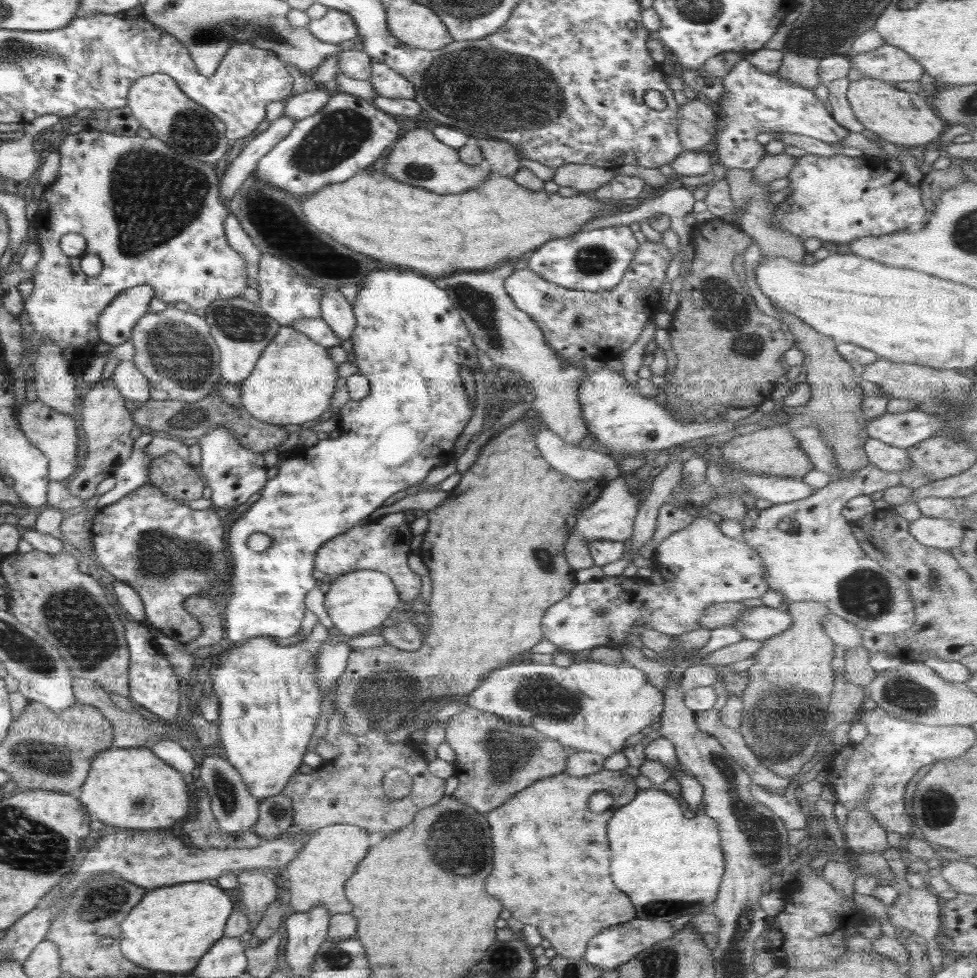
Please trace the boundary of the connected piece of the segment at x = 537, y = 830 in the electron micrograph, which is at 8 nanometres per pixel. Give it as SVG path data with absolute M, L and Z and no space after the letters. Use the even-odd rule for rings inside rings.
M604 770L588 776L568 776L562 772L550 778L535 781L509 798L498 808L488 812L486 818L492 826L494 840L494 870L486 878L486 892L498 896L504 908L520 922L536 926L543 938L550 941L557 954L566 958L582 958L588 941L605 928L636 918L634 906L620 892L610 878L610 844L606 838L606 826L614 810L630 803L638 789L634 776L624 770ZM604 791L612 796L612 806L604 814L584 810L590 795Z

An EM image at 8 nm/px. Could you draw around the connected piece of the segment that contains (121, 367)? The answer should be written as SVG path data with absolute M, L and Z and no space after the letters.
M120 361L111 378L112 383L119 387L119 391L127 400L142 403L151 399L151 384L148 383L147 376L144 376L132 361Z

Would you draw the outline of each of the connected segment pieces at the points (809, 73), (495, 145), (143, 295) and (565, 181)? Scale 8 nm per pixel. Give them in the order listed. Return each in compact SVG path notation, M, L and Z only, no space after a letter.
M786 52L783 54L782 64L776 73L784 80L790 80L794 84L800 84L800 86L813 90L824 83L818 77L818 68L819 58Z
M478 139L476 143L492 173L511 177L522 167L518 161L520 156L518 149L508 141Z
M142 284L124 291L103 311L99 319L100 341L112 347L130 341L136 323L148 312L155 291Z
M564 164L564 166L560 166L555 170L552 180L559 186L576 188L580 193L592 195L596 188L602 188L604 184L608 184L617 175L614 169L605 169L588 164Z

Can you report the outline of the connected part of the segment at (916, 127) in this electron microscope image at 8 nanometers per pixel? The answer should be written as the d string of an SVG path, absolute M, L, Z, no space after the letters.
M864 78L851 82L847 99L856 119L866 129L876 133L882 140L900 147L916 147L918 144L932 146L936 136L946 130L946 121L930 106L926 99L916 92L906 92L886 81Z

